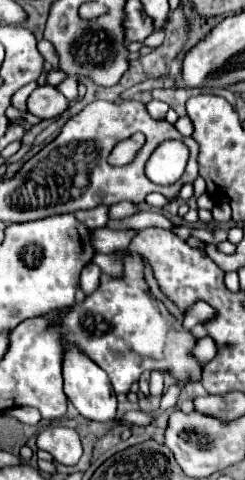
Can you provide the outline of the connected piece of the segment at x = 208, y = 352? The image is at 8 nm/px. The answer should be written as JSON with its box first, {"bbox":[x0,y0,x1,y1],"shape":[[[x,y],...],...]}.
{"bbox":[194,337,218,363],"shape":[[[202,337],[200,341],[198,341],[198,345],[196,345],[196,349],[194,349],[196,353],[196,357],[200,357],[204,363],[208,361],[208,359],[212,359],[212,357],[216,357],[218,355],[218,349],[216,349],[216,345],[214,345],[214,339],[212,337]]]}

